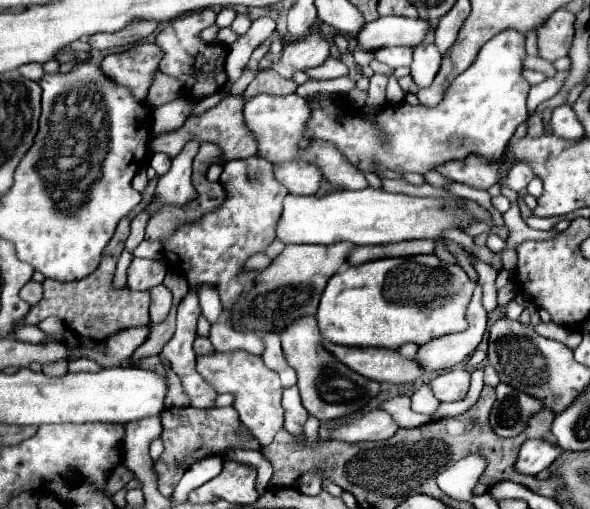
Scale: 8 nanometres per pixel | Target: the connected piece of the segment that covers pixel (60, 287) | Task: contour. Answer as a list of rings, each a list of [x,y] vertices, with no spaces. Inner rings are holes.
[[[123,218],[123,222],[119,222],[115,236],[111,238],[107,248],[103,250],[103,260],[101,260],[99,268],[95,272],[91,272],[89,276],[75,280],[75,282],[59,282],[59,280],[47,278],[45,280],[45,296],[39,304],[31,306],[29,314],[25,316],[25,324],[27,322],[41,322],[47,316],[59,316],[71,332],[75,332],[77,336],[89,338],[89,340],[95,338],[95,342],[103,342],[111,334],[115,334],[123,328],[149,324],[149,314],[147,314],[149,292],[133,292],[129,288],[115,290],[111,286],[117,260],[123,252],[127,236],[129,236],[129,224],[131,224],[129,218]]]

